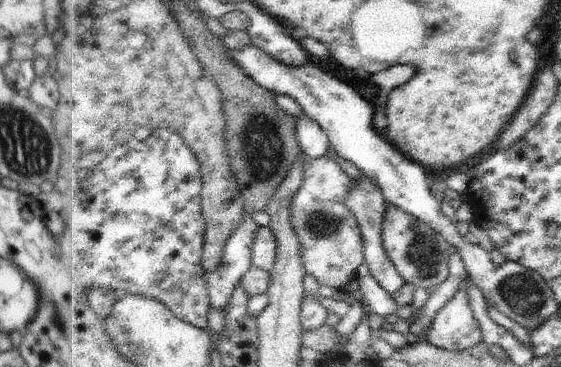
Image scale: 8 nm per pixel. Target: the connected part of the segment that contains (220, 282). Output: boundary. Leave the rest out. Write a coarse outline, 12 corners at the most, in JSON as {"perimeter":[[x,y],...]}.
{"perimeter":[[249,215],[207,274],[212,307],[226,313],[254,267],[259,223]]}

